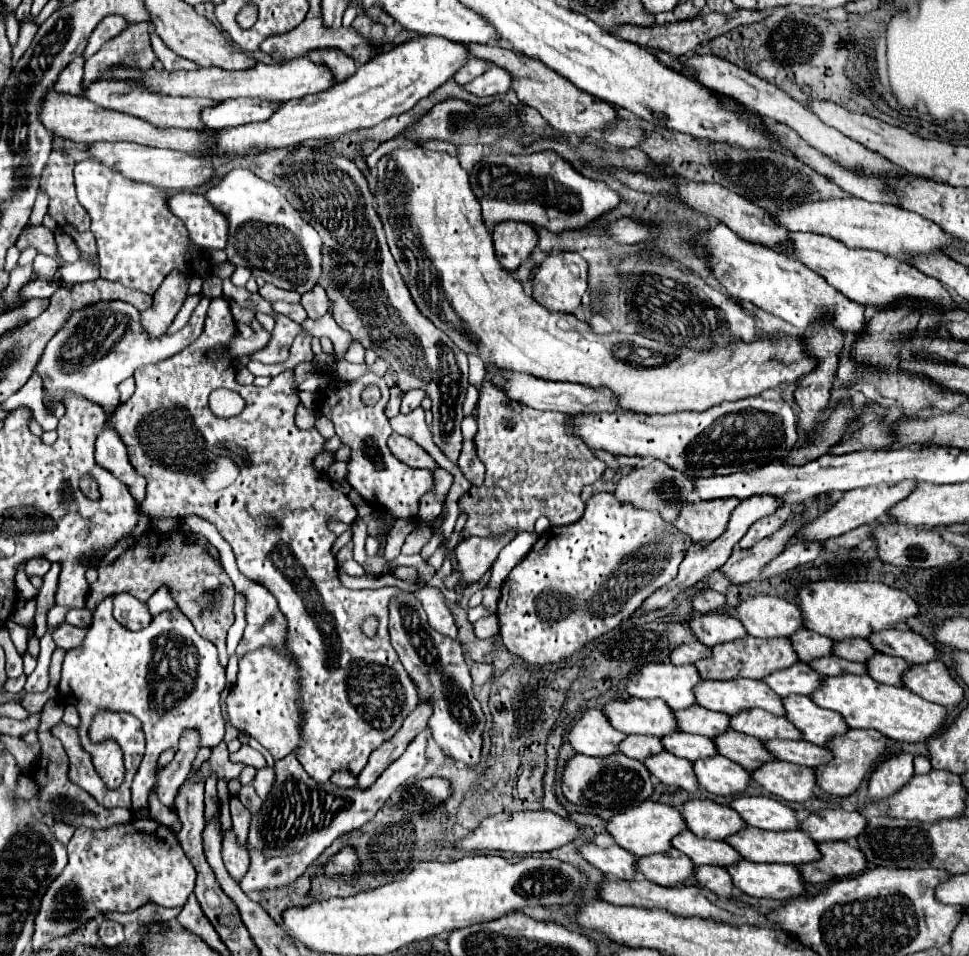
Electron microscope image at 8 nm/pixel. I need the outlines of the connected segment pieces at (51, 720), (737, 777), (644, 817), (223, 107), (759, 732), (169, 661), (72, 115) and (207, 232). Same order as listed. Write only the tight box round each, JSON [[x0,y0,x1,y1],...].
[[35,699,133,831],[693,755,753,795],[607,801,687,857],[201,99,277,129],[731,709,801,741],[59,597,225,809],[39,89,213,159],[167,191,227,249]]

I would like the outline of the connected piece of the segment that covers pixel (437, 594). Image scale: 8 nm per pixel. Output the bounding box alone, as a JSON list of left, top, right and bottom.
[413,587,457,639]

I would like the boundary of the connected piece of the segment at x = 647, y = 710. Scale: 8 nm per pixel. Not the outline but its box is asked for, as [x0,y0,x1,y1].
[605,699,679,737]

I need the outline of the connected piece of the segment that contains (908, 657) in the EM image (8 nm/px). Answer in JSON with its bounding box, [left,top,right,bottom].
[869,629,941,663]

